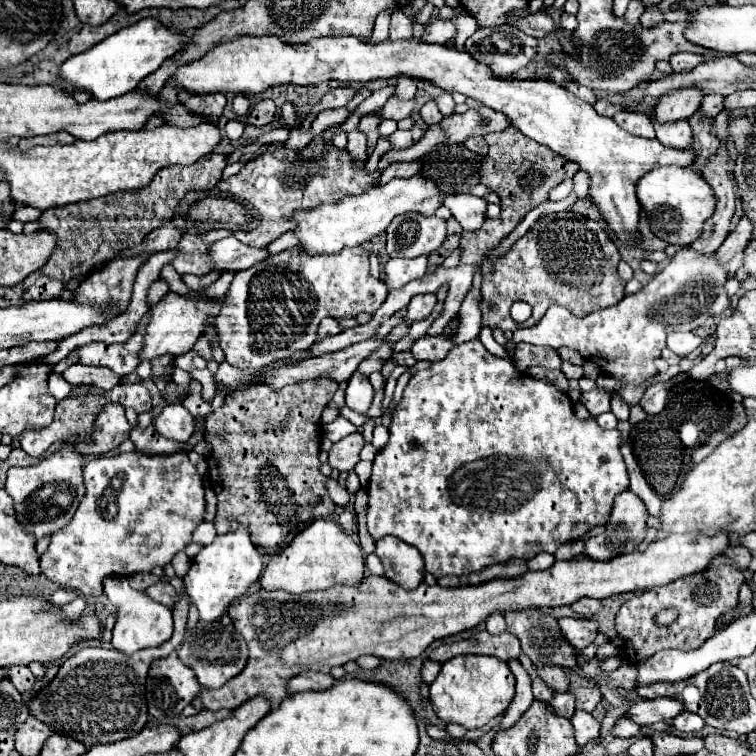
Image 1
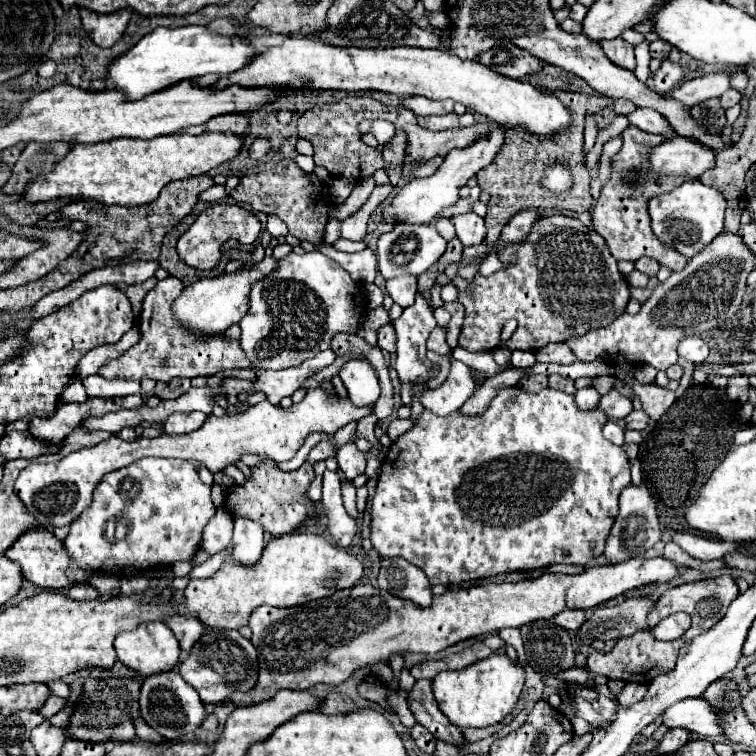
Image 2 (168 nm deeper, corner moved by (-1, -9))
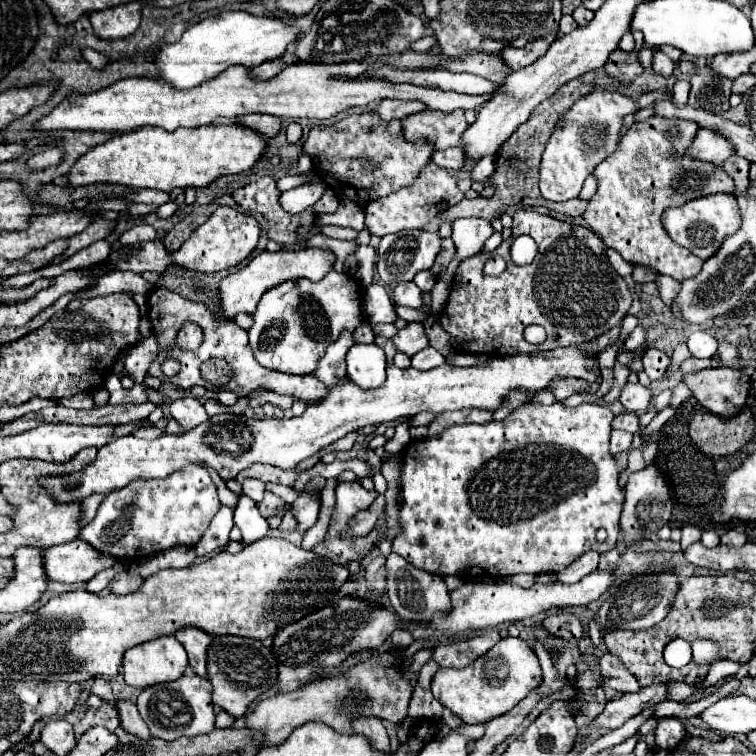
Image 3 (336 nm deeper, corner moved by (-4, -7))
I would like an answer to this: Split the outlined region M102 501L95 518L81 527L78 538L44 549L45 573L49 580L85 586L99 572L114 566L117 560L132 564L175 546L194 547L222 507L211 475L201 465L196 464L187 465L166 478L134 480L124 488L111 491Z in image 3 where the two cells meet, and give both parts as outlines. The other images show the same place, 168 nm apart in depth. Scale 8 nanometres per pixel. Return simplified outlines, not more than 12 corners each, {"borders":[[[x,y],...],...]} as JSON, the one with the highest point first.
{"borders":[[[201,465],[113,490],[79,539],[135,563],[222,507]],[[79,537],[44,549],[47,578],[85,586],[114,566]]]}

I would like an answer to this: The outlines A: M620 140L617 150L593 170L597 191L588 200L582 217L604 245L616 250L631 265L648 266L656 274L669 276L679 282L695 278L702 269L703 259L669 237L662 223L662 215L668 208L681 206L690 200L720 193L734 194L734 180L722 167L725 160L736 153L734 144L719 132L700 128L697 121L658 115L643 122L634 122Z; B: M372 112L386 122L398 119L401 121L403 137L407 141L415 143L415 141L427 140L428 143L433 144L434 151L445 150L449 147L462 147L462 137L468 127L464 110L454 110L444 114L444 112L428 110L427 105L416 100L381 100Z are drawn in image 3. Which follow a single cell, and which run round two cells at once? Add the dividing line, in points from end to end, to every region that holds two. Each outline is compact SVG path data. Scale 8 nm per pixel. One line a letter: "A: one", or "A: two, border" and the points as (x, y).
A: two, border (700, 128), (688, 147), (687, 153), (696, 158), (721, 165)
B: two, border (426, 109), (404, 115), (399, 120)

